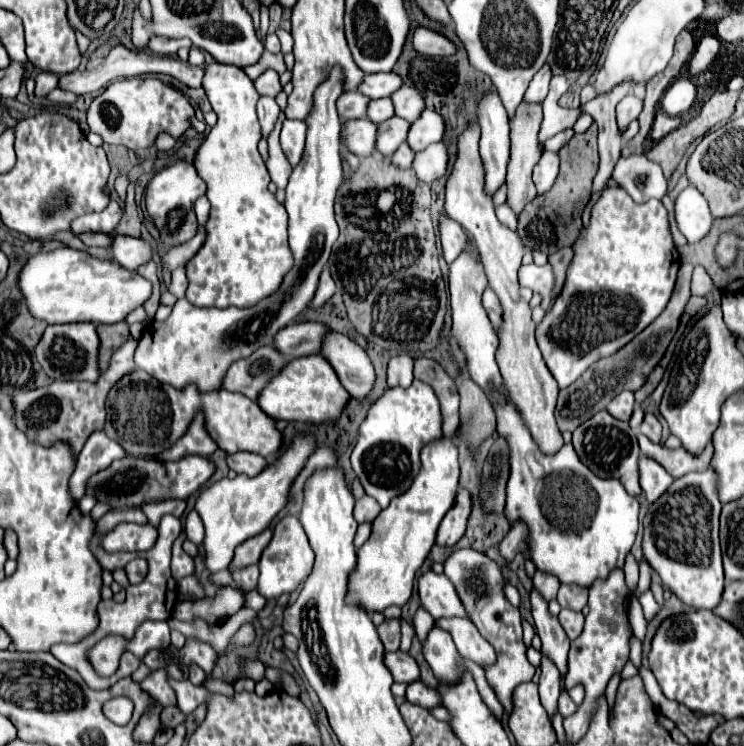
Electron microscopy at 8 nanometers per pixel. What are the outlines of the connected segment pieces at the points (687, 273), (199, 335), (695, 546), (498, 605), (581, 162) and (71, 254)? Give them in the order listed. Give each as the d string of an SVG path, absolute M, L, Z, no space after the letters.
M681 264L673 296L671 296L667 308L663 310L663 314L653 324L649 324L639 336L635 336L629 344L625 344L621 350L617 350L617 354L597 360L585 374L581 374L581 378L577 378L577 382L573 382L573 386L567 386L565 390L559 392L557 412L555 412L559 430L573 432L579 424L589 420L595 412L603 410L617 394L621 394L623 390L635 392L647 382L649 374L661 362L671 338L675 336L675 332L679 328L679 318L683 316L685 306L691 298L691 274L693 274L693 266Z
M333 68L331 76L317 88L315 106L305 120L309 126L305 152L301 162L293 168L285 198L293 268L289 270L289 274L285 274L281 290L249 308L199 308L193 306L187 298L177 300L171 316L165 322L151 322L145 328L135 350L137 368L145 370L159 382L175 386L177 390L183 390L189 384L195 384L199 392L221 390L225 370L229 370L229 366L237 362L237 358L247 358L249 354L253 354L253 350L273 344L273 334L293 322L309 306L317 290L319 274L331 254L331 246L339 238L333 204L337 188L343 182L339 156L341 120L335 106L341 92L341 72L339 68Z
M709 466L703 472L691 472L679 480L675 480L669 490L657 500L647 506L643 518L643 556L649 566L659 574L663 586L671 588L675 596L679 596L685 604L701 610L701 608L715 608L723 594L723 566L721 566L721 548L719 548L719 514L721 514L721 500L717 494L717 472Z
M473 548L455 550L443 564L445 576L453 582L457 596L461 602L465 602L465 608L469 610L469 618L481 632L481 636L495 648L497 662L493 666L485 666L487 682L493 686L499 702L505 708L505 714L509 716L509 710L513 710L513 690L521 682L529 682L535 676L535 668L525 658L527 646L523 644L523 630L521 630L521 616L519 610L509 604L505 598L505 576L503 570L495 560L491 560L487 554L477 552Z
M593 124L585 134L575 134L561 150L561 172L557 182L547 194L537 196L525 210L521 212L521 222L517 232L521 234L527 248L539 248L545 254L553 254L563 246L573 246L581 234L581 214L585 204L591 198L593 178L599 166L599 152L597 152L597 124Z
M57 248L31 256L21 270L19 288L31 314L49 324L117 324L123 322L129 312L143 306L153 292L153 284L135 270L131 272L123 266L117 266L113 260L99 260L83 250L73 248Z

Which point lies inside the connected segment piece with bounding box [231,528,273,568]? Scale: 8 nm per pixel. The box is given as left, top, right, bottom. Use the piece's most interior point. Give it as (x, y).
(249, 552)

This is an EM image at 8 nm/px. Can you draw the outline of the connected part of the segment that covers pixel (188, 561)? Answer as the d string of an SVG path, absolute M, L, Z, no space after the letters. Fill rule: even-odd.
M181 534L181 536L175 540L175 544L173 544L171 574L173 574L173 578L175 578L177 582L179 582L181 578L185 578L185 576L193 574L193 558L191 558L189 554L185 554L185 552L183 552L183 548L181 548L183 540L185 540L185 534Z

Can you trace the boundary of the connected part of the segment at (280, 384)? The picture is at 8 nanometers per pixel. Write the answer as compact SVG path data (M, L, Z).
M321 354L303 356L291 360L279 376L275 376L259 394L257 402L261 410L265 410L275 420L287 420L287 422L309 422L309 424L323 424L323 422L335 422L345 412L347 404L351 400L351 394L343 388L337 372L329 364L329 360Z

